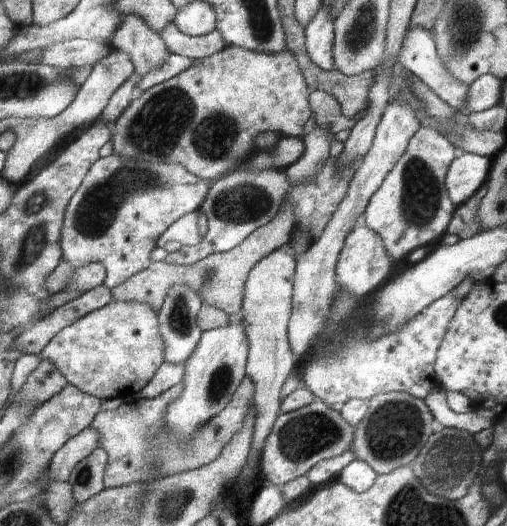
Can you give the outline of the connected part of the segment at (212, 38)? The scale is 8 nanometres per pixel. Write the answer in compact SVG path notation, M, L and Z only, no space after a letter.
M171 22L161 34L172 54L179 54L190 59L208 58L225 48L225 42L215 29L204 36L188 36L181 33Z

